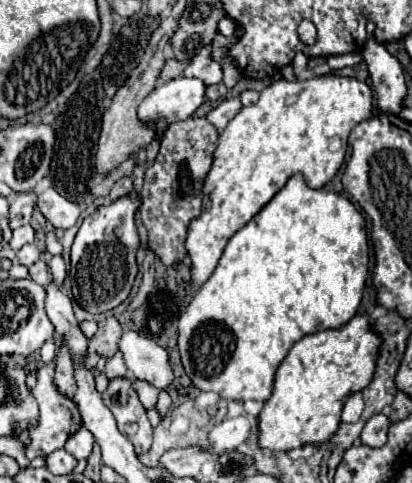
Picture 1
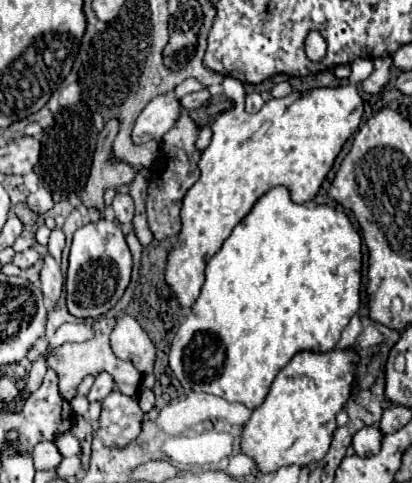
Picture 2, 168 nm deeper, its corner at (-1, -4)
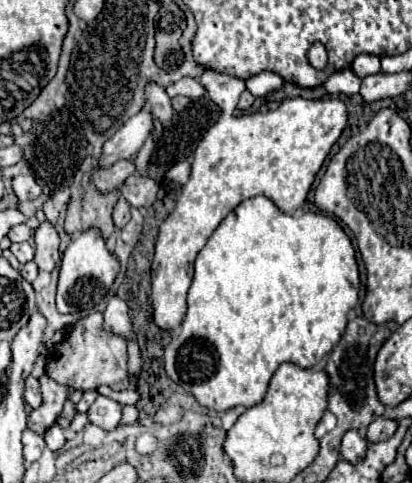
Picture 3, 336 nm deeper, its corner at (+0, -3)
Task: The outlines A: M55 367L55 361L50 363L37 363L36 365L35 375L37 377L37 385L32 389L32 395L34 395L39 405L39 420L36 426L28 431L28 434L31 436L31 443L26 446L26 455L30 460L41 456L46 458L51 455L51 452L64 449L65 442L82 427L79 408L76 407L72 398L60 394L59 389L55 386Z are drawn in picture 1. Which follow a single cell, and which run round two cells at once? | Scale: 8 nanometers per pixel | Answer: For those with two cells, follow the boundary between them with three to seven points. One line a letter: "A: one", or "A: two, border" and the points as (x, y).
A: one

